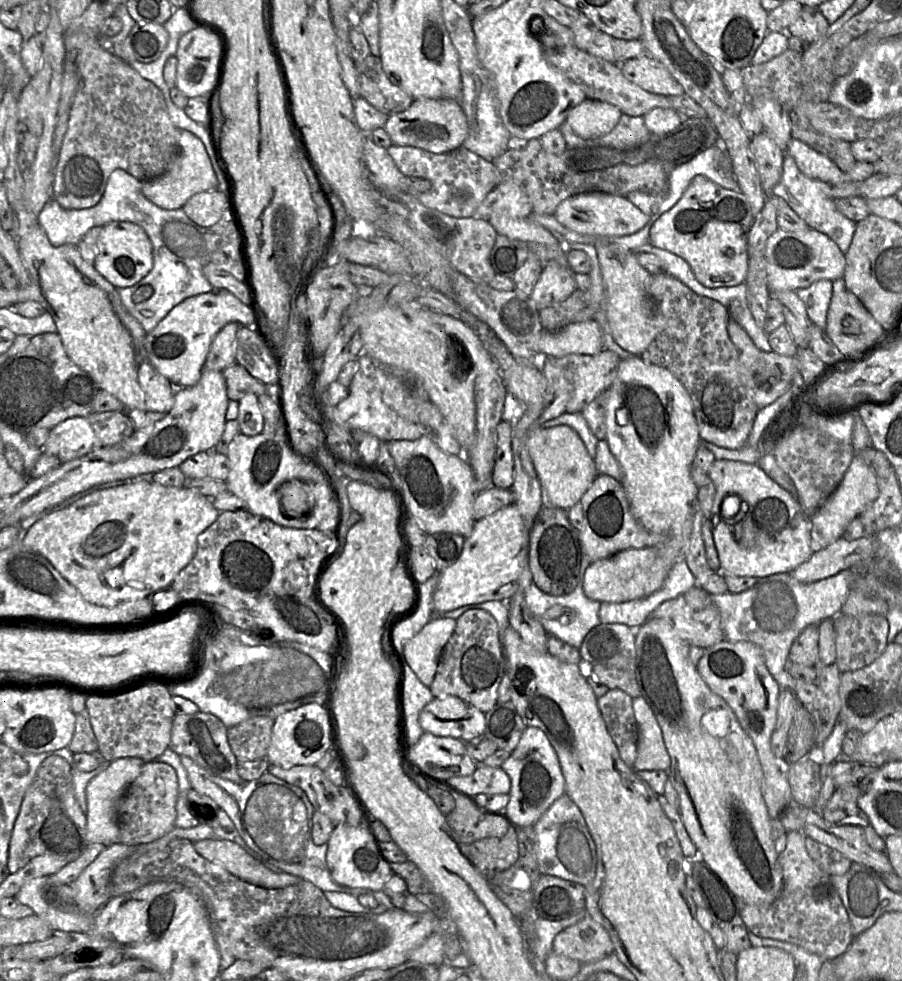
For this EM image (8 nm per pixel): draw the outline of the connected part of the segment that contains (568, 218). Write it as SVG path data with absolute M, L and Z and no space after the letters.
M587 192L571 196L558 205L554 215L557 221L568 229L600 238L634 234L648 222L648 216L625 196L602 192Z

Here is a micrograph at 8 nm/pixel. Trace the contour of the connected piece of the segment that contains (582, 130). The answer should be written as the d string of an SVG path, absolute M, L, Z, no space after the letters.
M586 99L574 107L565 121L573 132L583 139L596 139L611 132L622 112L614 105Z

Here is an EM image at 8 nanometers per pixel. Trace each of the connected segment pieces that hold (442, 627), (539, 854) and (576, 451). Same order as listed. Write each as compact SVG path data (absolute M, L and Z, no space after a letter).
M430 620L403 649L403 660L427 687L433 681L444 646L452 636L456 620Z
M565 793L559 797L533 826L536 858L541 874L556 876L587 886L595 878L597 850L578 806Z
M567 425L536 427L527 434L526 444L548 506L569 510L580 502L599 473L578 433Z

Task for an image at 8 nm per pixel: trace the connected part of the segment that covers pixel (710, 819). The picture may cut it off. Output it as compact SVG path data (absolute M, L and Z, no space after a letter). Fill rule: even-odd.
M649 618L643 625L635 630L635 676L641 696L652 709L661 728L667 751L670 755L668 778L671 780L679 796L679 812L689 837L697 849L702 853L704 861L724 880L734 895L745 904L769 904L775 901L783 888L783 872L780 866L777 852L771 839L771 817L764 800L763 774L752 739L740 726L736 716L726 702L708 687L700 676L697 667L692 663L689 650L691 645L679 632L667 621L657 618ZM700 698L704 699L704 707L698 704Z

